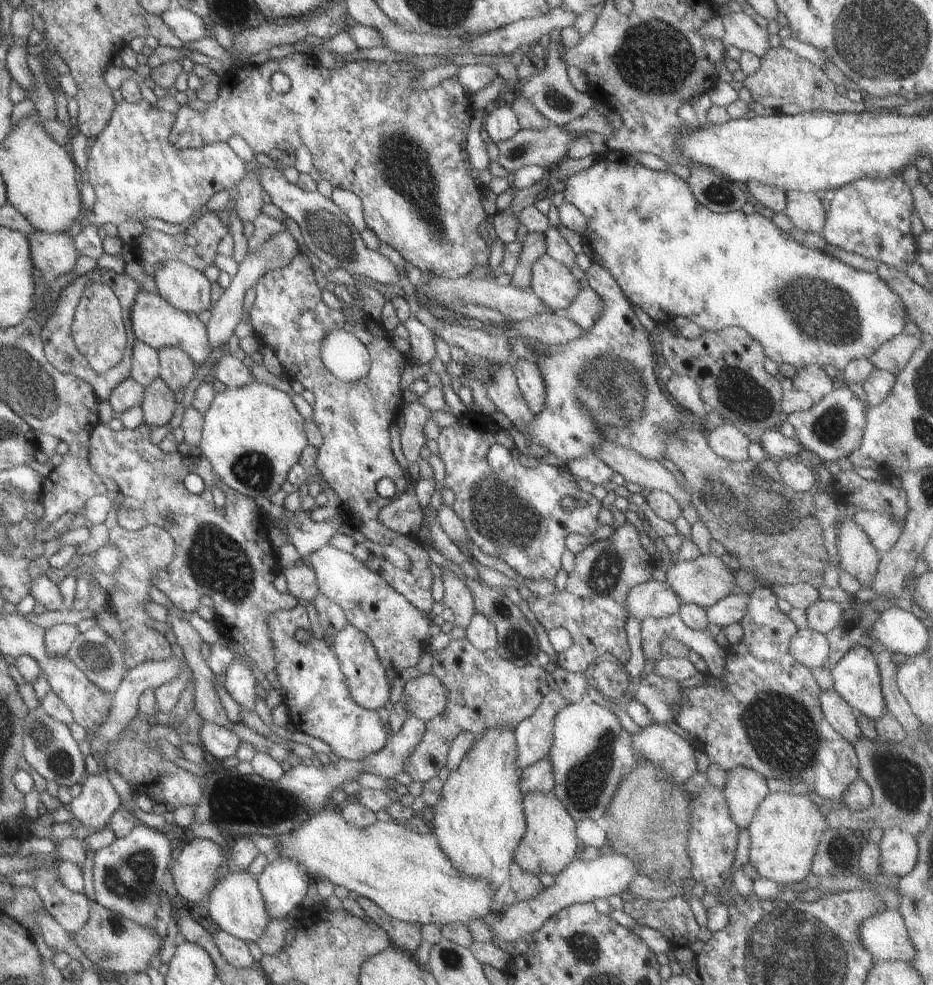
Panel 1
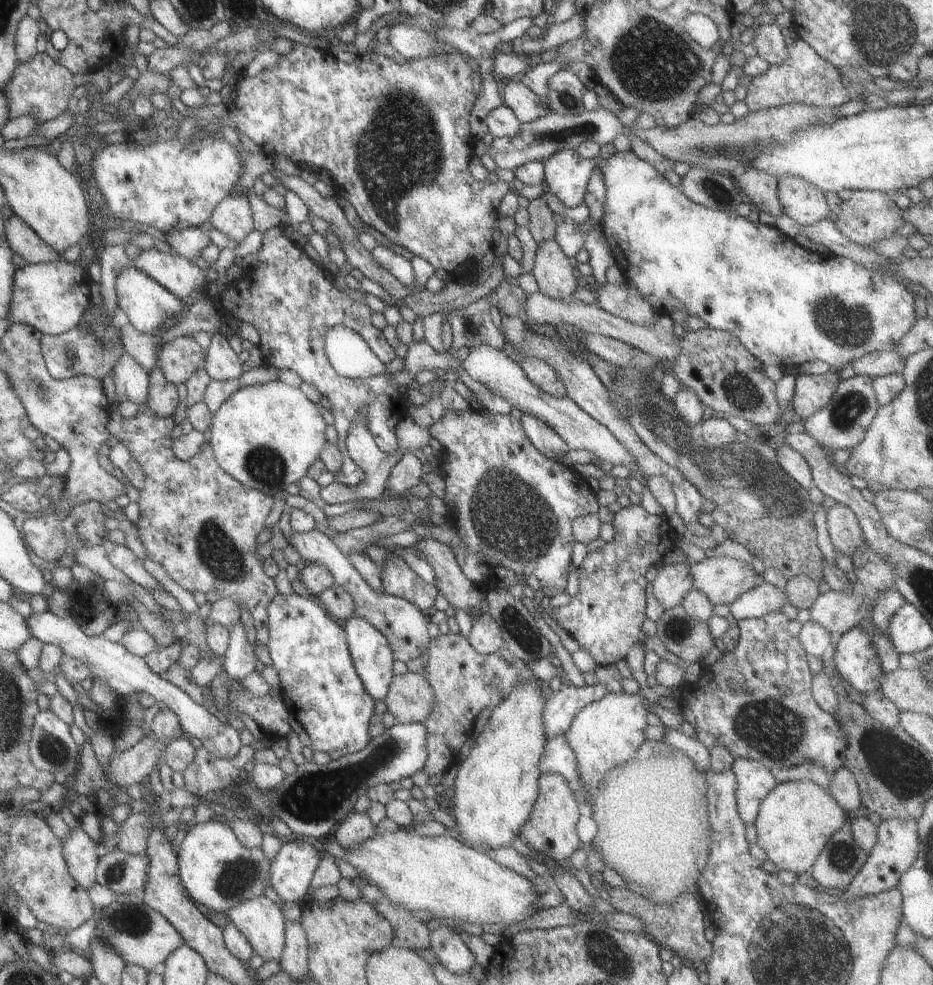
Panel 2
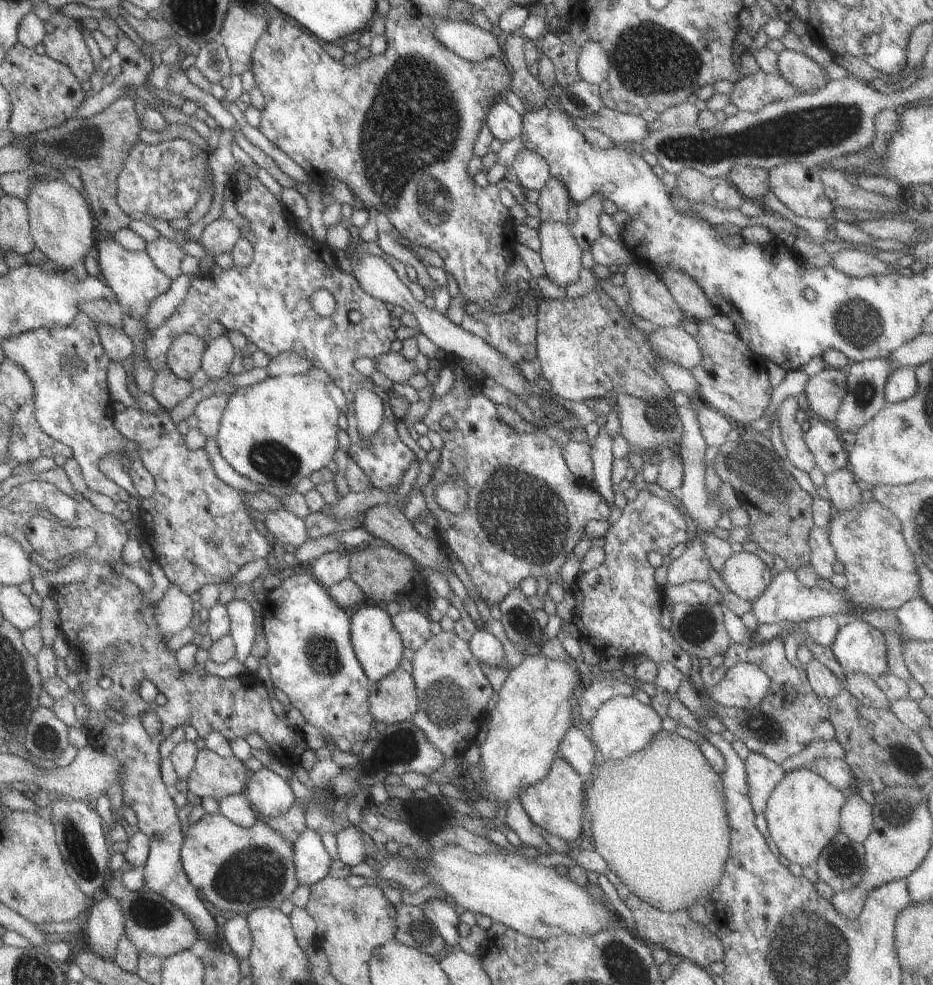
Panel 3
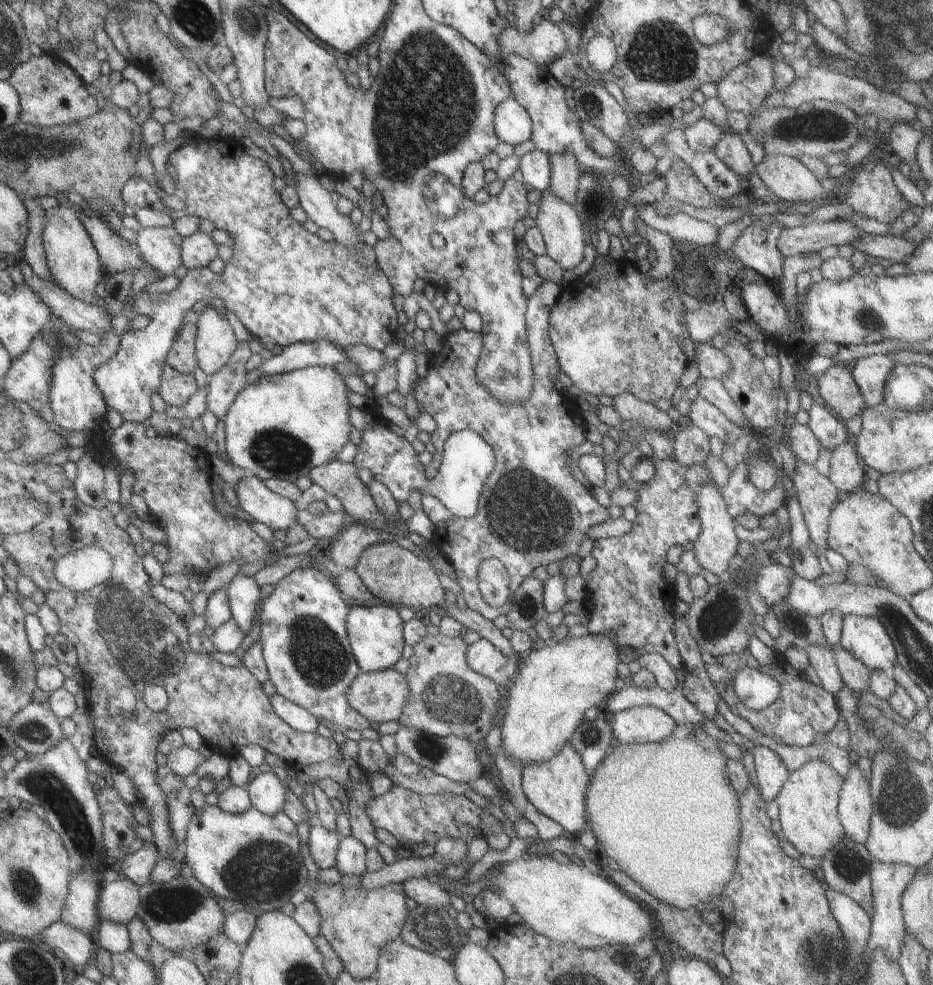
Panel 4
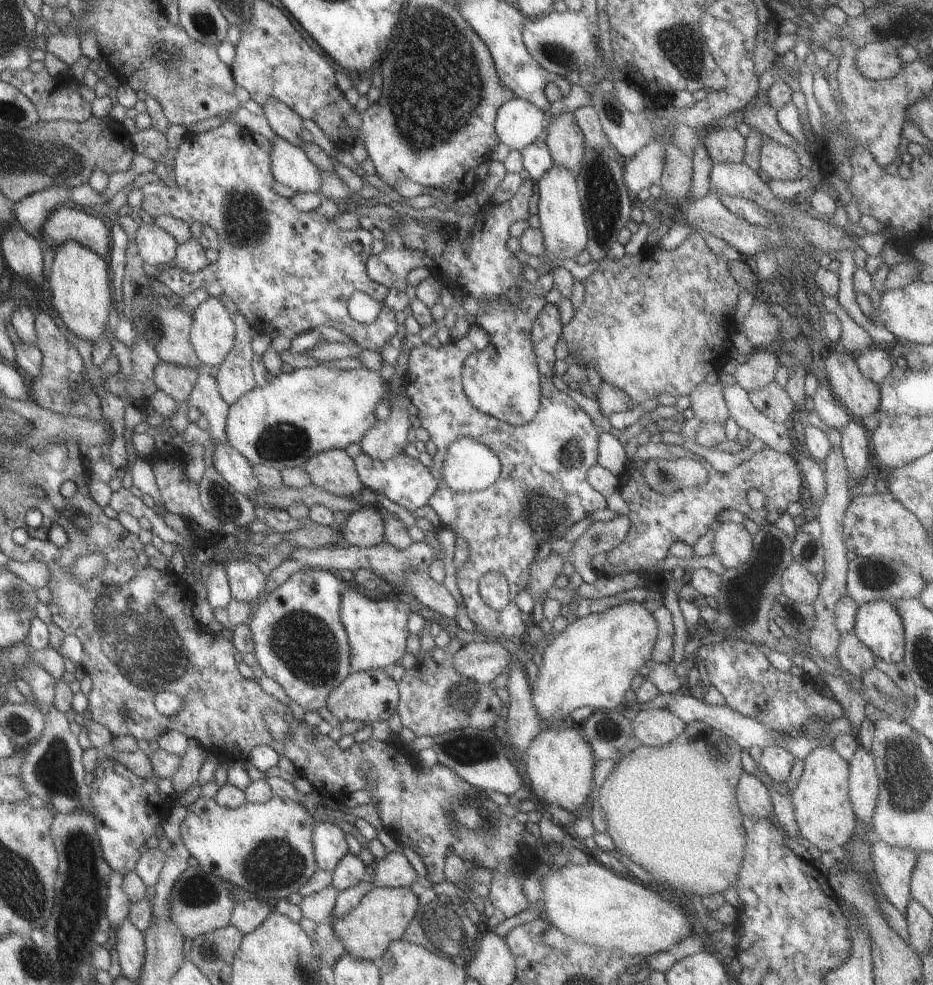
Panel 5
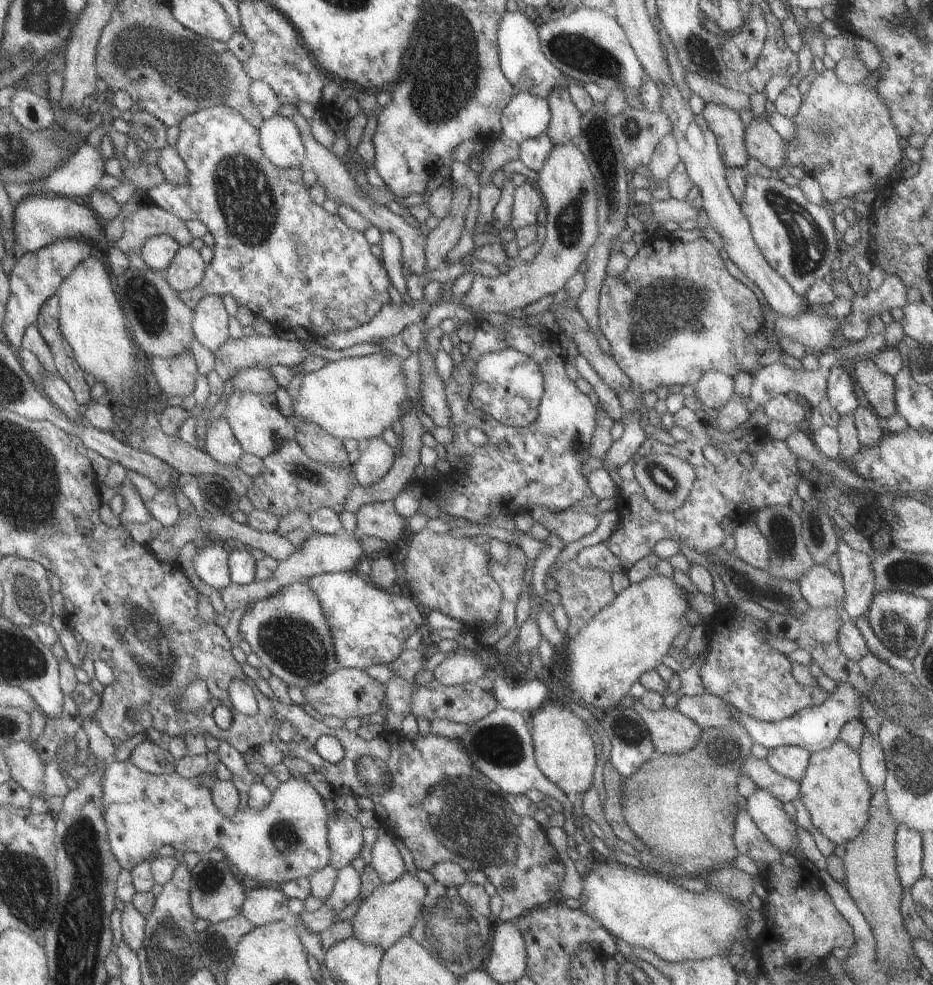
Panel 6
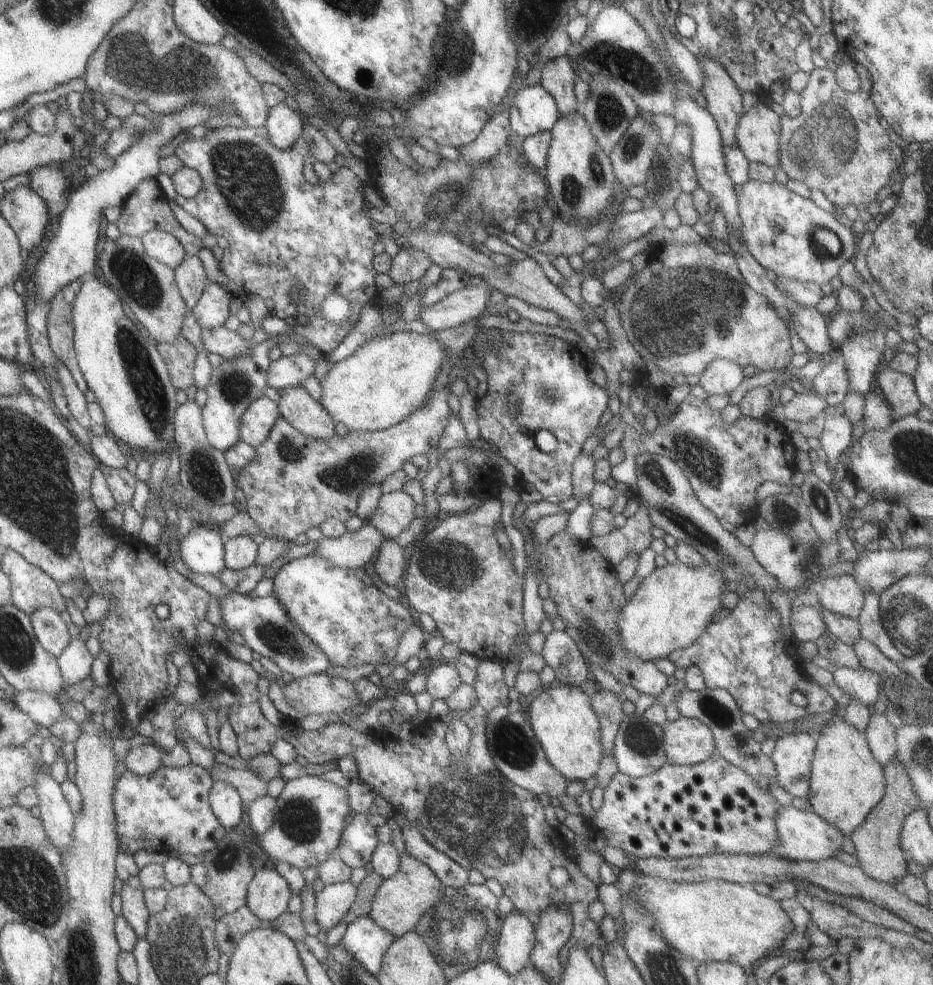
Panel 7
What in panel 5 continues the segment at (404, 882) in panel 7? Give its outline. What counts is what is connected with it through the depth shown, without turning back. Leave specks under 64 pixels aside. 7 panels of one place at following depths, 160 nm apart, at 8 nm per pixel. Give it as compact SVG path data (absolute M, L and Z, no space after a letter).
M371 887L359 902L343 916L327 921L341 939L345 952L356 959L376 962L390 942L399 939L417 912L415 887Z

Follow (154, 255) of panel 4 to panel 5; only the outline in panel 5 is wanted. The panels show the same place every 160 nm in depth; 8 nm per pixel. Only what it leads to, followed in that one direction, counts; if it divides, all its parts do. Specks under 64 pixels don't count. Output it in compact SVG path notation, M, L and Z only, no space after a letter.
M145 222L137 225L134 241L142 262L156 267L166 265L172 260L178 245L173 234L158 225Z

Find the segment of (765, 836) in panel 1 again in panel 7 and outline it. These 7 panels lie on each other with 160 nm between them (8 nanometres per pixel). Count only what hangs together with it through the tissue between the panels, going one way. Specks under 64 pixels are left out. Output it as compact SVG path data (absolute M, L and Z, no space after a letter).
M843 719L825 723L815 739L810 762L809 790L805 796L810 804L809 810L847 836L865 820L883 796L883 767L872 757L863 733Z

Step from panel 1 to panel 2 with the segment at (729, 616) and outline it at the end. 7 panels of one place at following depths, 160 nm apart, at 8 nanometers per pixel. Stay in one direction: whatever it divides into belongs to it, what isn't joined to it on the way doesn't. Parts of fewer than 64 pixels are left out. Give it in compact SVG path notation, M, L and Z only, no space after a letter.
M760 580L751 590L728 604L729 613L737 619L754 619L764 614L779 611L788 602L786 592L771 583Z

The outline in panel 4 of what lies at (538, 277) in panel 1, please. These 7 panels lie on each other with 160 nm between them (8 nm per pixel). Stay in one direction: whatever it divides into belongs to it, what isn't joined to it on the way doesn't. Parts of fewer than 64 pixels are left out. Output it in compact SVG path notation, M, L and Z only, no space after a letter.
M548 188L542 190L542 196L537 205L537 215L534 225L541 233L545 252L551 260L554 260L562 270L572 269L580 263L584 248L582 220L578 217L577 209L571 203L557 198Z

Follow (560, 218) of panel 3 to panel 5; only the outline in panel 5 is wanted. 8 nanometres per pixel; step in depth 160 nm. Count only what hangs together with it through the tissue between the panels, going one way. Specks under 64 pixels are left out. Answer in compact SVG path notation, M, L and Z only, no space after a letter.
M560 112L546 117L545 140L553 165L565 167L577 174L582 157L582 132L572 112Z

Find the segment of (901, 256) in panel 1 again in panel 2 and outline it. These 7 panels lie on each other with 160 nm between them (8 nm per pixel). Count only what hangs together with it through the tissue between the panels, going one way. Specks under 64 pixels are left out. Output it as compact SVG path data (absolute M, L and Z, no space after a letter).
M856 189L847 200L841 201L839 213L836 214L837 220L834 222L836 230L849 242L855 242L861 247L893 236L896 228L903 223L900 219L900 210L892 200L894 194L894 191L884 193L883 191Z

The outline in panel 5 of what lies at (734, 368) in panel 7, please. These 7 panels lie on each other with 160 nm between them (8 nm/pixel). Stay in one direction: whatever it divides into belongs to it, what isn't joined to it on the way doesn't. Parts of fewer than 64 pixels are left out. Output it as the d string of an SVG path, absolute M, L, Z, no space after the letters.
M701 381L689 391L689 408L700 421L723 423L728 417L722 386Z

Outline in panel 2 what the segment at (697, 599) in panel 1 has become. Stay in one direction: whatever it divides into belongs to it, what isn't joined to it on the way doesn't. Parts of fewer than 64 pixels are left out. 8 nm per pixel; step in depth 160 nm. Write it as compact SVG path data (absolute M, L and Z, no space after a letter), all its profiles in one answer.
M707 554L697 564L688 564L692 588L702 592L714 605L733 602L761 580L751 562Z

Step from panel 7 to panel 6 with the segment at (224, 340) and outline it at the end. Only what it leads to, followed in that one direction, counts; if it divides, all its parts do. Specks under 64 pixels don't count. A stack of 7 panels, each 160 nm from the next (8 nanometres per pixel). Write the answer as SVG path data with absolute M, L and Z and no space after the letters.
M249 335L248 337L231 337L214 350L213 370L222 380L222 384L227 381L239 370L245 367L269 367L273 364L282 364L283 366L292 367L297 363L301 363L303 358L307 357L307 353L299 344L291 341L285 341L276 336L266 337L263 335Z

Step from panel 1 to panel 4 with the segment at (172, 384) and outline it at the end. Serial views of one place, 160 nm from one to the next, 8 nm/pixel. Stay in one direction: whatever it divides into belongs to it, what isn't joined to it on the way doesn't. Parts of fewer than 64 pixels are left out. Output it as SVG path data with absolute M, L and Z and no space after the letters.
M184 322L178 326L173 342L167 349L164 362L179 372L193 373L197 368L194 338L196 326L192 322Z

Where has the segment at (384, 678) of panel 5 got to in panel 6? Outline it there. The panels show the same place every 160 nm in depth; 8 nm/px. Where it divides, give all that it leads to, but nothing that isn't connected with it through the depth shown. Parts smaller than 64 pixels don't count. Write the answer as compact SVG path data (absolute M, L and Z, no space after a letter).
M340 667L331 674L328 674L315 684L305 687L302 691L304 702L308 703L315 712L324 716L336 716L341 720L346 718L360 718L361 716L369 716L378 708L383 707L381 700L383 684L370 678L363 669L348 669Z

